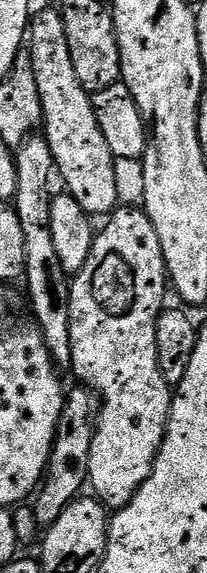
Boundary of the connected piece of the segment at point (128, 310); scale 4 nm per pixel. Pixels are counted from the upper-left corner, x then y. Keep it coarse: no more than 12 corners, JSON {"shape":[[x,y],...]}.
{"shape":[[118,207],[71,280],[71,372],[101,397],[87,484],[151,474],[174,393],[157,361],[159,234]]}

